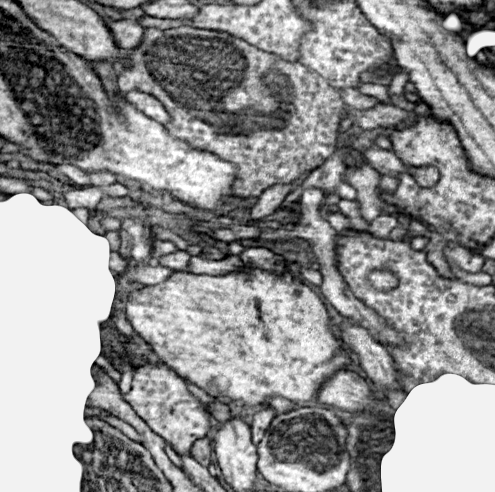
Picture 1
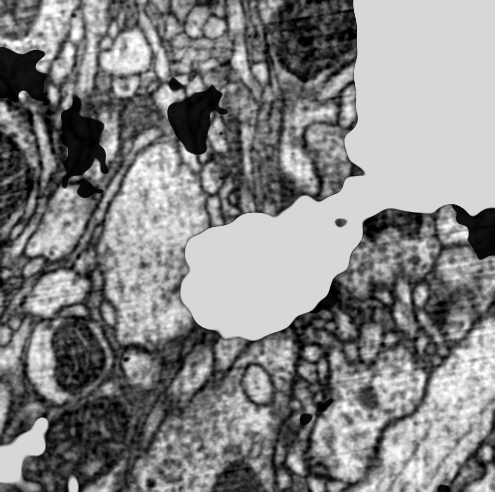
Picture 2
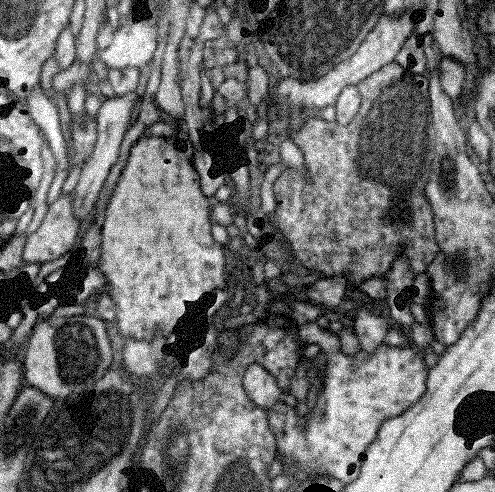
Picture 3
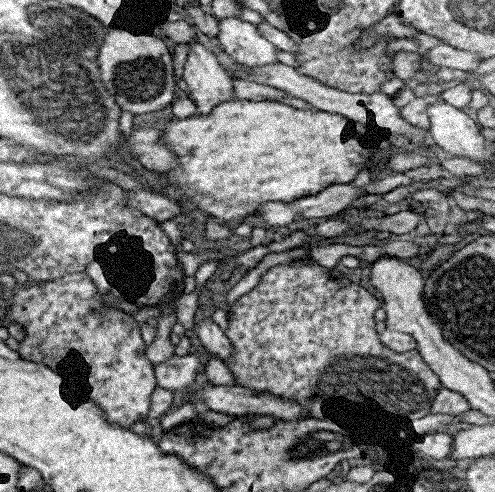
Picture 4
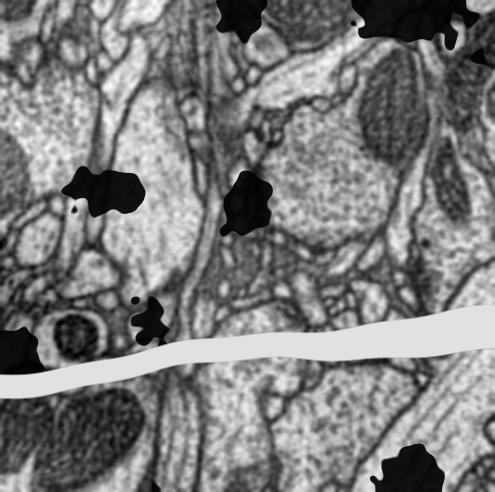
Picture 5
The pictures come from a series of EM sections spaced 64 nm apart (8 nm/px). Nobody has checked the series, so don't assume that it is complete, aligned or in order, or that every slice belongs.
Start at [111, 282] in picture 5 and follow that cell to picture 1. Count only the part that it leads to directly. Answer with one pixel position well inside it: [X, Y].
[237, 454]

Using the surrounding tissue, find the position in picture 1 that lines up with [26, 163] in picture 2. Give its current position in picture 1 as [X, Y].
[103, 433]

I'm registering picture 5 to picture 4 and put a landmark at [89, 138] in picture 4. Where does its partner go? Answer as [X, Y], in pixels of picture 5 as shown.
[135, 413]

